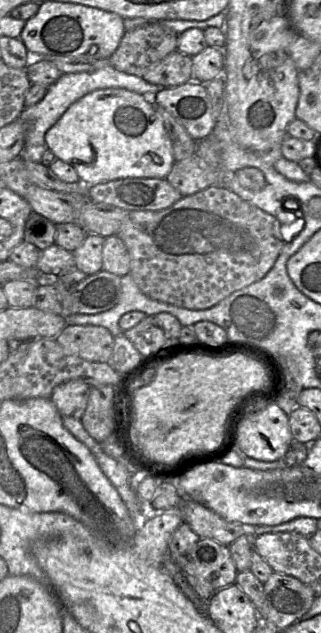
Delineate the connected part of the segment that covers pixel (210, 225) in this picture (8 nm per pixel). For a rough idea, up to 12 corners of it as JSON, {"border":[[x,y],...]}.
{"border":[[210,186],[117,236],[154,300],[191,310],[261,280],[273,215]]}

